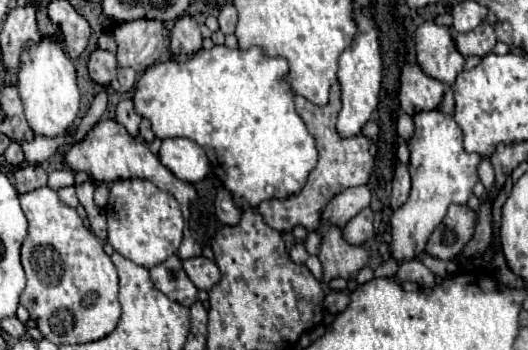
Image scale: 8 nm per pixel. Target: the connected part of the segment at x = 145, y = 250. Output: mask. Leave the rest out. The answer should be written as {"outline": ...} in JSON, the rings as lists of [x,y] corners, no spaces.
{"outline":[[[120,179],[110,183],[110,199],[106,205],[108,217],[108,243],[122,257],[134,261],[140,267],[152,269],[178,253],[182,243],[184,217],[180,203],[174,195],[158,189],[148,179]]]}

